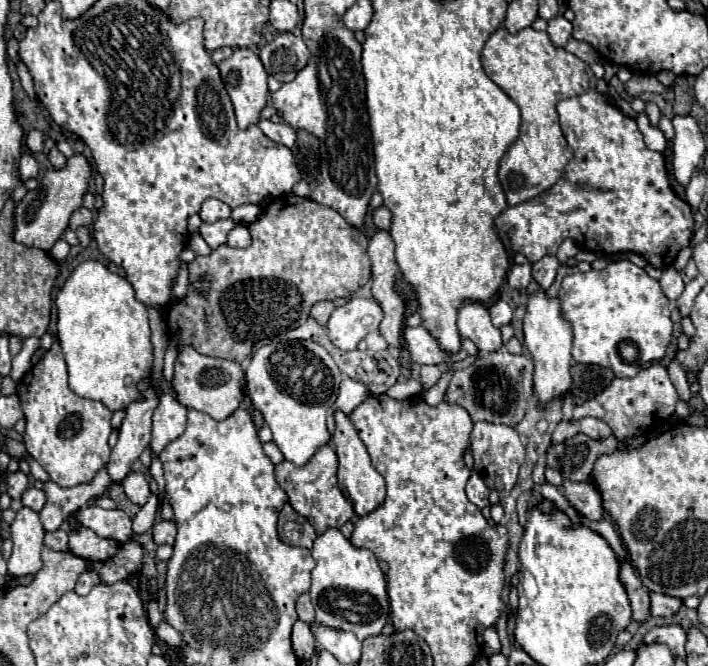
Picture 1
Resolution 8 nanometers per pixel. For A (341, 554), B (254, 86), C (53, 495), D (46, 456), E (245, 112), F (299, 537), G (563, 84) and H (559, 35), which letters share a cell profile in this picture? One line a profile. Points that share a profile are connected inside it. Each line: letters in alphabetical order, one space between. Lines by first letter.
A
B E
C
D
F
G
H

